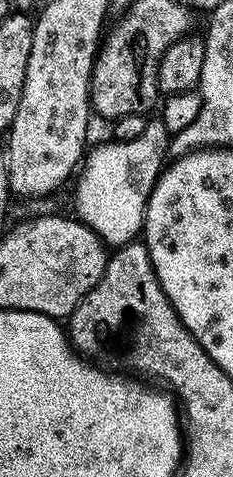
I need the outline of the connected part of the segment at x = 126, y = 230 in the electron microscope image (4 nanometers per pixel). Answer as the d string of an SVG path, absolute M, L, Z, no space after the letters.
M151 118L148 119L147 125L145 126L145 130L141 133L141 138L133 138L129 142L121 142L117 139L112 139L110 141L111 144L99 144L95 149L88 151L85 156L84 164L82 165L81 171L78 173L77 179L74 181L75 184L75 212L74 215L78 217L78 219L82 220L84 224L88 224L90 228L94 230L99 237L103 239L103 243L108 246L122 246L124 244L132 243L142 233L143 231L143 215L145 214L145 210L147 209L147 200L151 197L151 191L153 190L153 186L157 181L159 181L159 174L163 171L165 165L169 160L169 149L171 146L171 138L172 133L167 131L167 127L163 125L162 119L159 118Z

